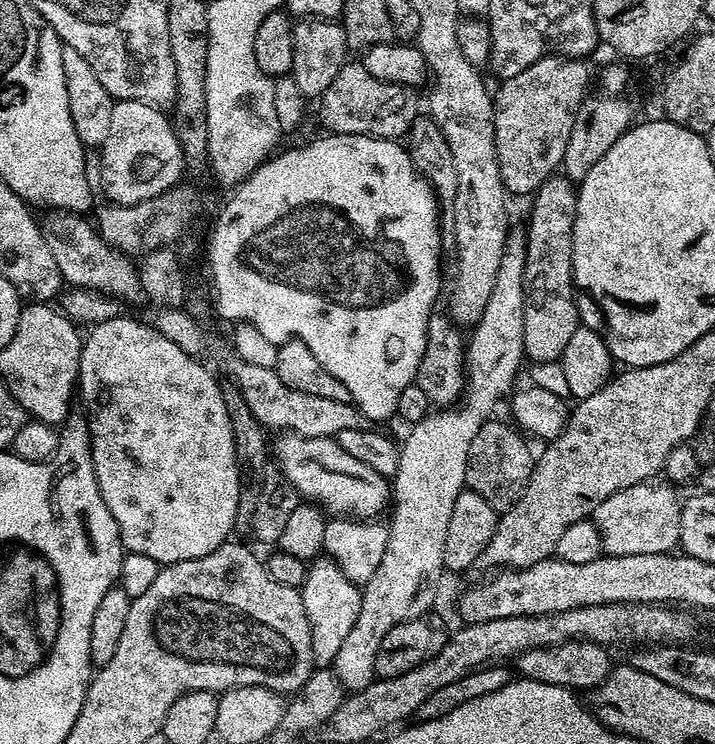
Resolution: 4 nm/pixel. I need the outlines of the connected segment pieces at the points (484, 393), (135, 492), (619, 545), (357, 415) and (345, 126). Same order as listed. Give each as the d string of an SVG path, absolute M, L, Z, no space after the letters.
M509 227L506 242L502 246L502 262L498 262L498 274L494 274L494 290L490 290L490 298L471 329L472 337L466 340L464 366L466 379L462 402L455 406L444 406L439 410L429 411L426 418L411 425L404 444L399 445L400 465L390 484L390 513L392 520L388 524L388 541L386 554L382 554L382 562L378 570L374 570L374 578L363 585L360 597L362 610L358 610L358 619L346 634L346 642L338 650L334 661L334 671L341 684L349 693L360 692L377 679L374 662L378 654L378 646L382 646L382 638L390 634L398 622L406 622L410 618L418 618L433 607L436 591L440 588L440 575L445 575L444 547L446 546L446 526L450 526L450 514L454 514L454 502L458 494L465 491L466 458L470 454L470 442L474 442L474 434L493 415L496 403L507 397L517 383L516 375L520 372L520 363L525 363L524 335L526 334L526 314L524 313L524 275L526 274L526 242L527 231L523 227Z
M127 314L95 325L89 332L92 333L83 337L80 349L78 396L79 399L80 396L84 399L83 407L88 417L88 437L92 439L92 463L94 474L98 478L98 490L102 490L102 502L106 502L110 514L114 514L114 522L118 522L118 534L125 549L134 554L146 554L162 566L186 562L190 558L202 558L218 550L218 546L222 546L231 537L228 535L233 535L236 527L241 483L234 432L231 430L230 417L226 412L226 403L222 400L217 377L212 377L200 365L203 363L197 357L186 354L182 346L174 346L174 342L170 342L170 338L166 338L151 323L143 324Z
M645 482L635 484L634 486L626 486L626 490L618 490L614 494L610 494L610 498L606 498L606 502L602 502L602 506L598 506L594 513L594 523L596 529L600 531L600 547L609 556L625 556L626 554L658 554L659 552L671 552L680 543L680 505L681 497L676 497L676 492L667 483L656 484L657 482Z
M232 358L228 364L227 375L235 382L253 412L254 418L265 429L291 430L302 436L335 437L342 430L365 427L364 415L355 404L333 402L330 398L317 398L315 394L302 394L302 390L290 390L282 378L278 378L275 367L252 365L248 361Z
M360 62L352 63L344 63L342 70L338 70L338 78L334 78L318 98L320 120L328 127L325 129L332 134L381 136L387 140L407 137L408 127L422 112L417 89L382 82L382 78L374 78Z

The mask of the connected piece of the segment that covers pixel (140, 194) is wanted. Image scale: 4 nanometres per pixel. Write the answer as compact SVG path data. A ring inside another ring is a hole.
M118 100L113 103L110 130L104 143L99 149L100 155L100 184L104 187L107 199L114 204L137 204L146 202L181 183L180 175L186 171L182 146L172 129L172 121L164 116L159 107L137 100Z

